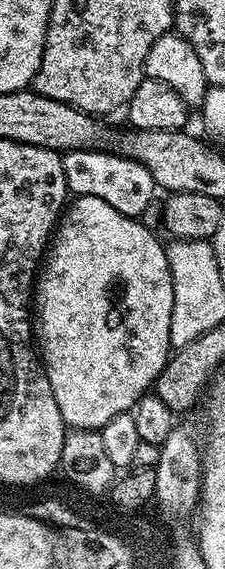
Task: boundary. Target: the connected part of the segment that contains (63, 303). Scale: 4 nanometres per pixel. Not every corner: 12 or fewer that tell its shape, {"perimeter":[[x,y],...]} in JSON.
{"perimeter":[[73,197],[34,283],[65,427],[100,431],[173,349],[165,243]]}

